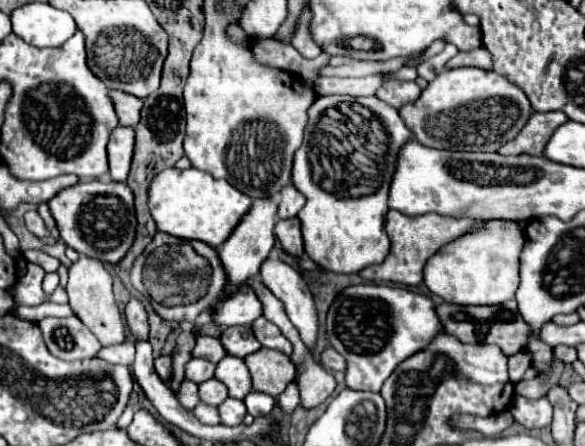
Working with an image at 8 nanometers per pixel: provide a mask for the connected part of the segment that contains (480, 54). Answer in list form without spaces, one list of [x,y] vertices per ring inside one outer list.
[[[478,47],[474,51],[460,51],[456,57],[452,57],[448,63],[446,63],[448,69],[452,67],[480,67],[480,69],[492,69],[492,55],[484,49],[484,47]]]

